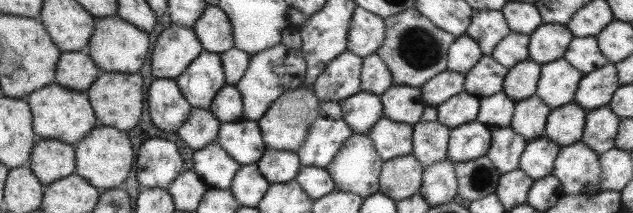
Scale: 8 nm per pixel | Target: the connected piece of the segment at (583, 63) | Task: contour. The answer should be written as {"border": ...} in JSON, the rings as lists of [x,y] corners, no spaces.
{"border":[[[573,37],[563,55],[563,59],[573,68],[578,69],[583,76],[608,62],[599,52],[594,37]]]}

